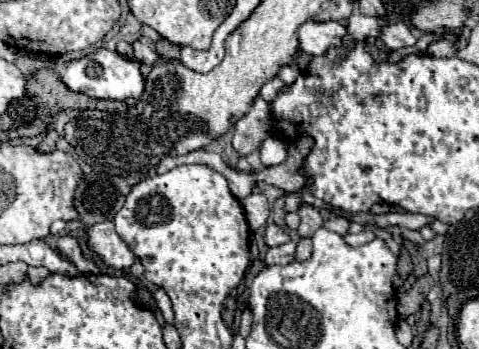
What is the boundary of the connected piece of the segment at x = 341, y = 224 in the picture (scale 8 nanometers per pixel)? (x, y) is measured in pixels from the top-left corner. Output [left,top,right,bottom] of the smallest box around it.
[325,216,351,236]

